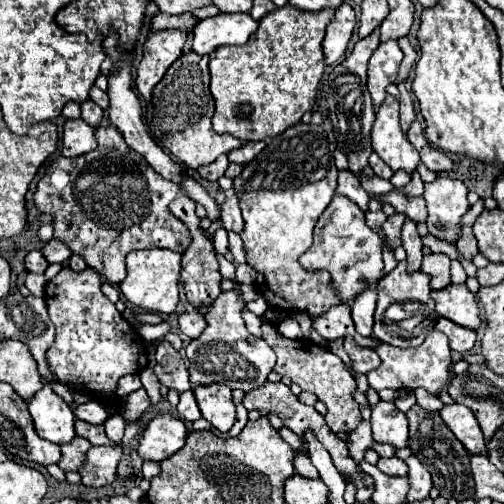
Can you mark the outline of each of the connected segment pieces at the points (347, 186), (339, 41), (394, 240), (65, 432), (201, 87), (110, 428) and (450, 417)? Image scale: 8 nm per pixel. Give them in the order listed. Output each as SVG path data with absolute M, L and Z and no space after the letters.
M348 169L340 171L336 193L338 193L338 195L344 195L344 197L348 197L348 199L352 199L362 211L368 211L366 205L368 205L368 201L370 201L370 195L362 189L358 175L354 175L352 171L348 171Z
M344 3L344 7L340 7L340 11L336 11L334 15L336 19L328 25L326 37L322 41L326 65L336 65L342 61L354 31L354 9L348 3Z
M396 213L384 221L382 233L384 233L386 243L388 243L390 249L396 249L396 247L402 243L402 239L400 239L400 229L402 229L402 223L404 223L404 221L406 221L404 215L396 215Z
M42 387L28 401L28 411L42 439L62 445L76 437L74 413L70 405L52 391L52 387Z
M194 51L184 53L172 67L166 71L162 81L152 91L150 107L146 111L146 125L152 139L168 149L178 163L198 169L216 161L218 155L230 153L240 147L240 139L232 135L218 135L212 131L210 119L214 115L214 97L210 93L210 71L208 55L196 55Z
M112 415L112 417L108 417L108 419L106 419L104 429L106 429L106 435L108 435L114 443L120 443L120 441L122 441L122 437L124 437L126 421L124 421L120 415Z
M458 403L444 405L440 409L440 417L448 425L448 429L456 435L456 439L468 449L468 453L486 453L486 441L482 437L480 425L474 413Z

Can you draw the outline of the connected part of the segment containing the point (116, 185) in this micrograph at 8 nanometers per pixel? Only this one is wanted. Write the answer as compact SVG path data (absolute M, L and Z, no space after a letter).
M96 127L96 141L98 147L88 155L80 155L76 159L58 159L52 163L50 171L40 179L36 187L34 201L42 213L54 215L54 237L66 243L72 253L78 253L86 259L88 267L96 269L110 285L118 285L126 277L126 255L138 249L152 249L164 247L176 253L184 253L192 243L192 235L188 227L176 219L168 205L178 195L178 187L168 183L162 175L156 175L148 163L142 161L142 155L132 151L122 133L116 127Z

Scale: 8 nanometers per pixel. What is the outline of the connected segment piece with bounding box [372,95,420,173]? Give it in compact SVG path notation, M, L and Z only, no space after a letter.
M386 95L386 101L376 111L376 121L372 125L372 147L378 157L394 171L404 169L412 173L420 163L418 151L400 129L398 99L392 95Z

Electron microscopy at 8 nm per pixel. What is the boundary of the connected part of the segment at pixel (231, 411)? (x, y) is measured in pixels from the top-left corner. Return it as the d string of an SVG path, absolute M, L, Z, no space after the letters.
M224 383L194 389L202 417L212 423L220 433L230 431L236 421L236 409L232 403L232 391Z

